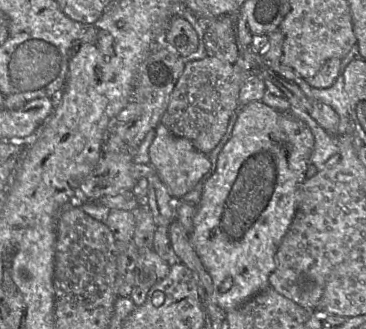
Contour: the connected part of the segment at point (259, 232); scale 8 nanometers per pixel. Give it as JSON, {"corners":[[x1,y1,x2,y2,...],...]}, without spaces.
{"corners":[[252,101,244,106,240,106,238,109,237,120,229,140,219,153,216,169,204,183,200,202,193,219,193,231,189,234,193,249,212,279,215,301,225,313,237,308,257,293,269,287,269,276,276,267,276,252,295,216,299,201,299,191,301,185,306,180,305,173,313,148,314,137,312,132,303,121,294,117,291,112,279,112,262,101]]}

